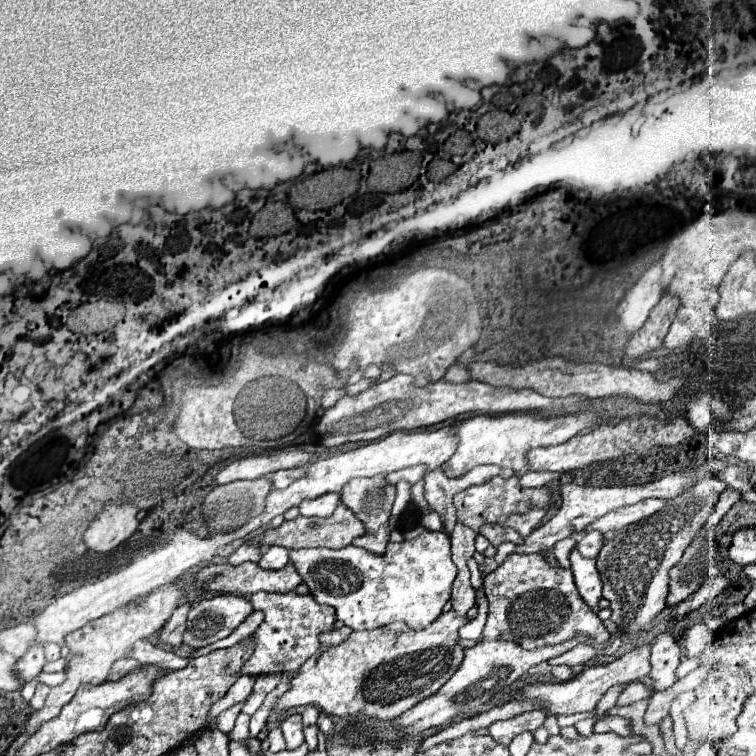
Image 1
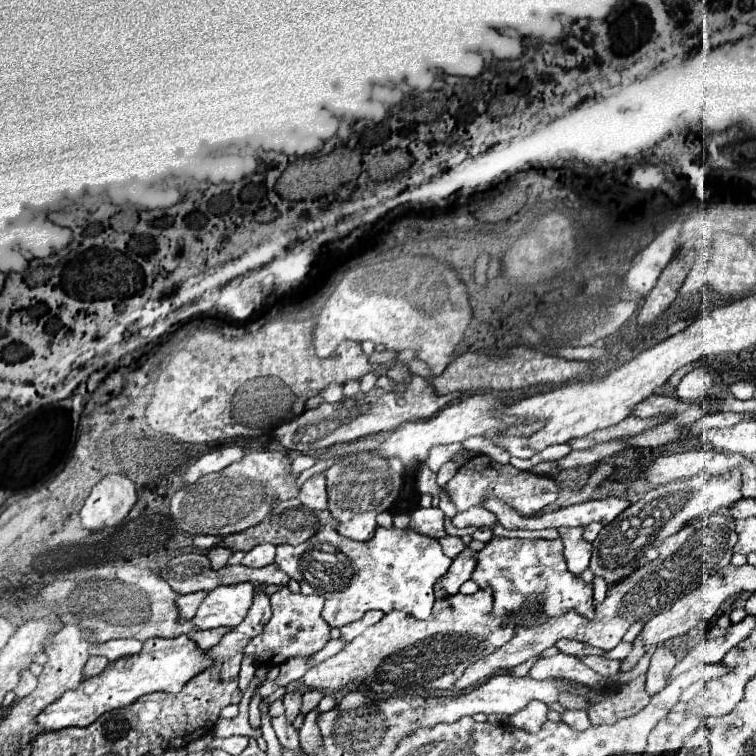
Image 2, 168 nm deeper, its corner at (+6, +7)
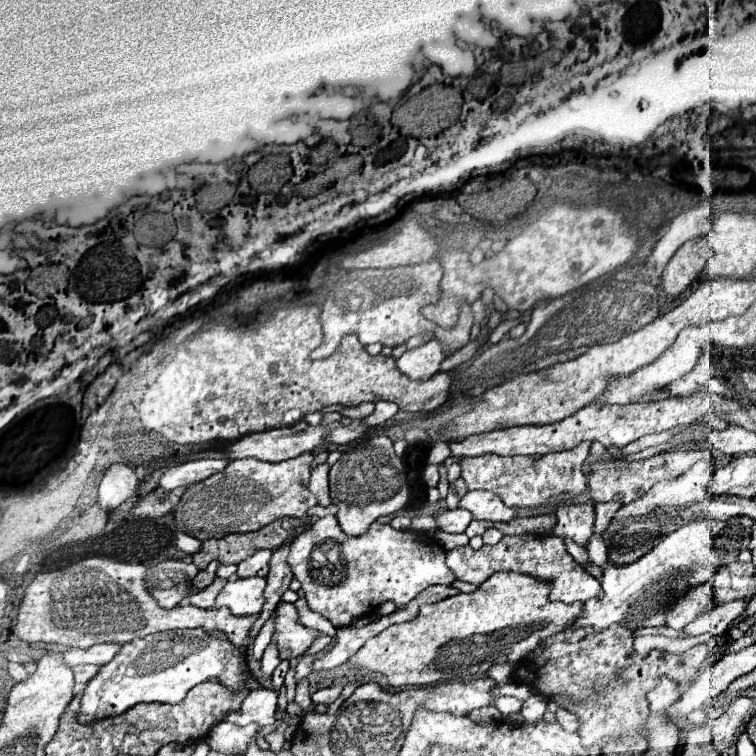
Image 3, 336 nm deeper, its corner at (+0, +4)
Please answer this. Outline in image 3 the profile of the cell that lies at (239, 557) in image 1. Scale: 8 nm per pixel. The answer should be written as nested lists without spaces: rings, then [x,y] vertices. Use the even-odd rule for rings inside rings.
[[[216,560],[216,562],[208,564],[204,570],[200,570],[200,572],[194,576],[194,586],[198,586],[198,588],[206,588],[206,586],[210,586],[212,580],[216,578],[216,568],[218,568],[218,566],[220,566],[220,562]]]

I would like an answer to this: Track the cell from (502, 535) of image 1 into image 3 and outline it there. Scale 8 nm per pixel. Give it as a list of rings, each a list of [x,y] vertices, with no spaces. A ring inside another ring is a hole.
[[[456,508],[456,510],[442,510],[436,514],[436,522],[440,526],[440,530],[444,532],[452,532],[452,534],[462,534],[468,524],[472,522],[470,512],[466,512],[464,508]]]

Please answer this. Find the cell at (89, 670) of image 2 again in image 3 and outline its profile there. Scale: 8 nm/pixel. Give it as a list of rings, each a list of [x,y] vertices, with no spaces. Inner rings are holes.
[[[74,666],[74,678],[78,684],[88,684],[96,674],[98,674],[98,666]]]

